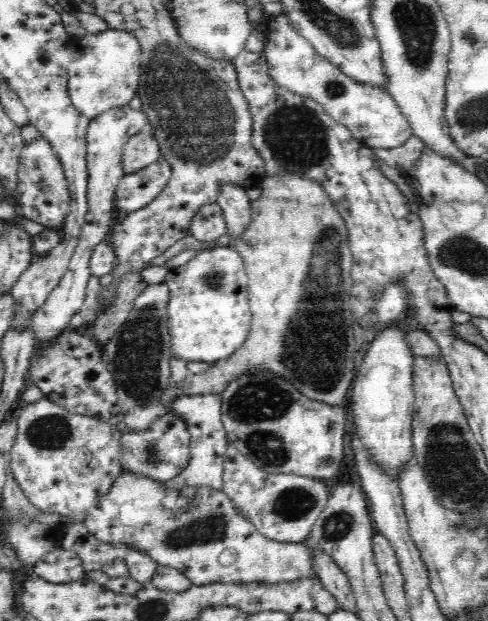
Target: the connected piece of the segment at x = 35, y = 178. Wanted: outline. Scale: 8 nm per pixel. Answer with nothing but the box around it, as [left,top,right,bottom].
[17,135,71,231]

